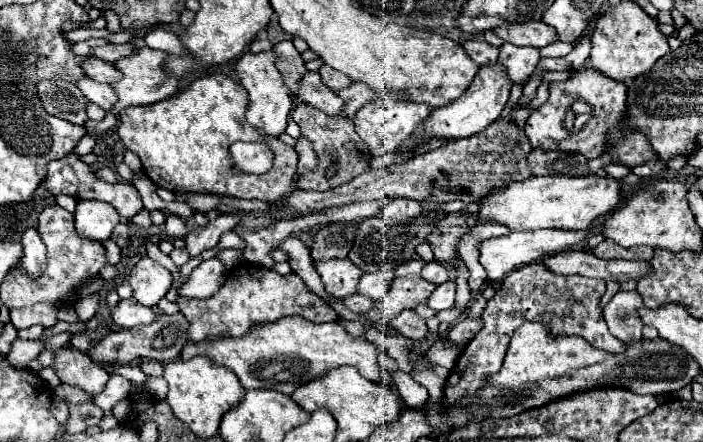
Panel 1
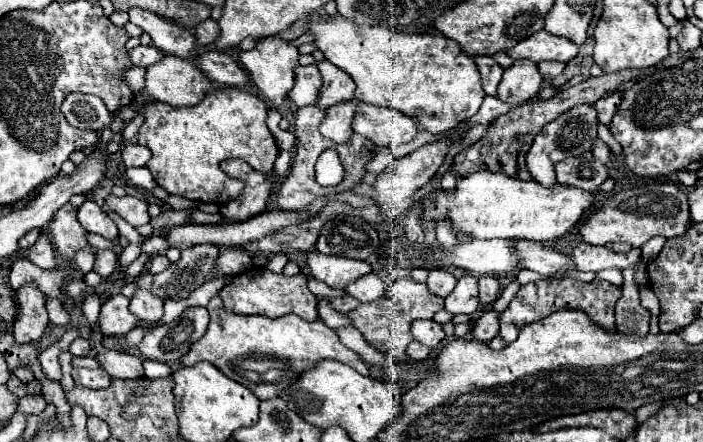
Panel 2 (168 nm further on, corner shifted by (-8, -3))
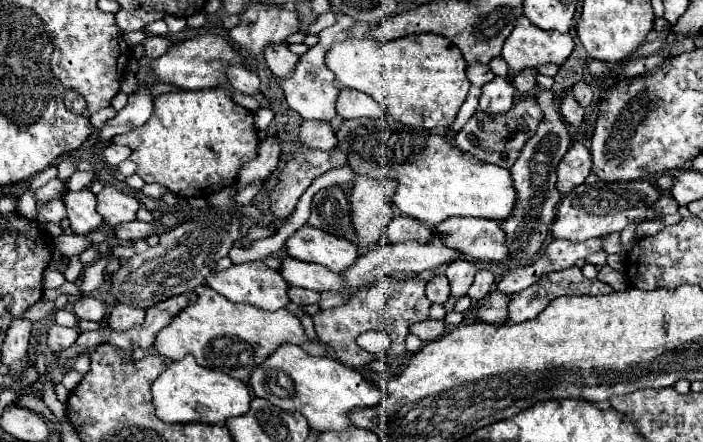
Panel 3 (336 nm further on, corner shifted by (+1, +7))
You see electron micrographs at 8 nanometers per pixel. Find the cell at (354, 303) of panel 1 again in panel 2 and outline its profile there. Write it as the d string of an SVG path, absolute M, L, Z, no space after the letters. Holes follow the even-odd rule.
M351 295L333 297L333 299L331 299L331 303L333 303L333 307L335 307L337 311L341 311L341 313L349 313L349 311L357 309L357 305L361 305L361 301L359 301L359 299L353 299Z

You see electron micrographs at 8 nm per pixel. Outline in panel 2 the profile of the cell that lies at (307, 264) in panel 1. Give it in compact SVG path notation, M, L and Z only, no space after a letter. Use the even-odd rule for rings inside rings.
M319 297L319 319L331 329L353 325L353 323L349 323L347 315L341 315L339 311L333 311L333 307L329 307L329 301L325 297Z

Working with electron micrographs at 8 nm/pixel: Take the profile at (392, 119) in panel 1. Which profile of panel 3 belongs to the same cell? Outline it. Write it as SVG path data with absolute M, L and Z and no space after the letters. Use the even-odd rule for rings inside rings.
M340 87L336 97L336 113L342 119L358 119L358 117L382 117L382 107L370 97L360 91Z

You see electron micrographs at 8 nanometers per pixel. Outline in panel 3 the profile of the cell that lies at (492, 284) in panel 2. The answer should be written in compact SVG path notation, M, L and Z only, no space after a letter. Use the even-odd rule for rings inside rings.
M478 271L474 277L474 285L470 285L470 289L468 289L468 297L474 301L480 301L492 291L492 285L494 285L492 273L490 271Z

